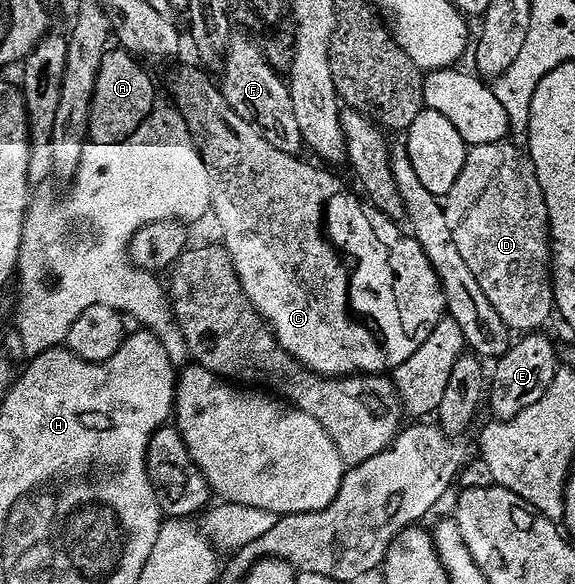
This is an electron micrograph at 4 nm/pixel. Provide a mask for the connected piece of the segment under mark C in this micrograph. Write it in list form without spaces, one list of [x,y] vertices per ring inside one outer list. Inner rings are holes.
[[[182,67],[170,79],[170,91],[174,94],[174,103],[179,107],[180,116],[187,123],[187,129],[191,131],[192,141],[196,149],[203,157],[204,165],[207,166],[208,173],[211,174],[213,218],[218,218],[218,227],[222,230],[224,246],[232,257],[236,273],[240,277],[242,292],[250,298],[251,305],[257,309],[259,315],[268,324],[273,336],[279,345],[292,356],[296,361],[300,361],[309,371],[315,371],[318,375],[327,377],[349,377],[352,375],[377,375],[385,376],[392,373],[408,357],[412,357],[418,352],[439,323],[447,318],[446,294],[442,292],[442,282],[438,279],[438,274],[432,269],[424,249],[420,249],[417,238],[402,235],[402,231],[395,220],[389,219],[383,211],[371,205],[369,202],[357,199],[354,195],[342,191],[342,183],[334,175],[329,175],[321,166],[313,167],[310,163],[305,163],[305,158],[280,153],[259,133],[257,127],[244,117],[240,117],[228,105],[228,101],[223,97],[219,84],[214,83],[202,71],[197,71],[194,67]]]

